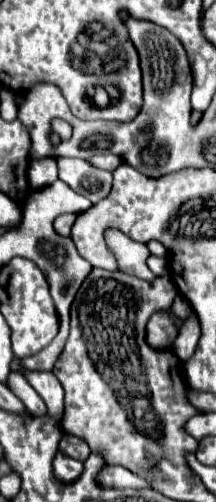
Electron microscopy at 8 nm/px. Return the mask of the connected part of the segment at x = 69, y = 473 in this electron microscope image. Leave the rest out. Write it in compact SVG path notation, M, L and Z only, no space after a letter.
M57 451L55 461L53 461L53 469L55 469L55 477L63 483L71 483L75 481L81 471L83 471L83 463L79 463L77 459L67 457L63 451Z

